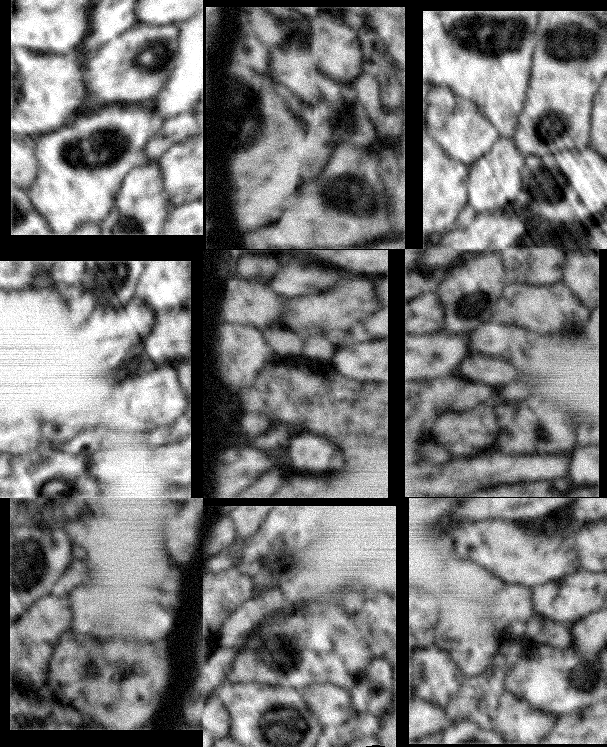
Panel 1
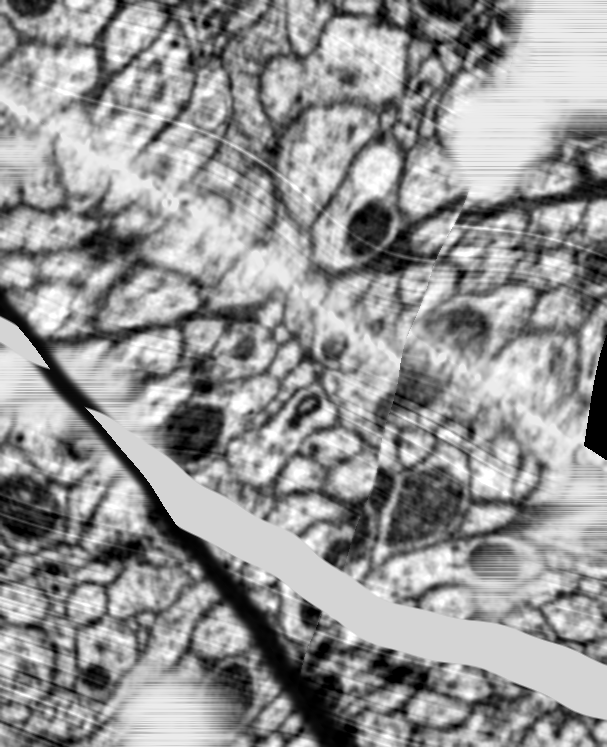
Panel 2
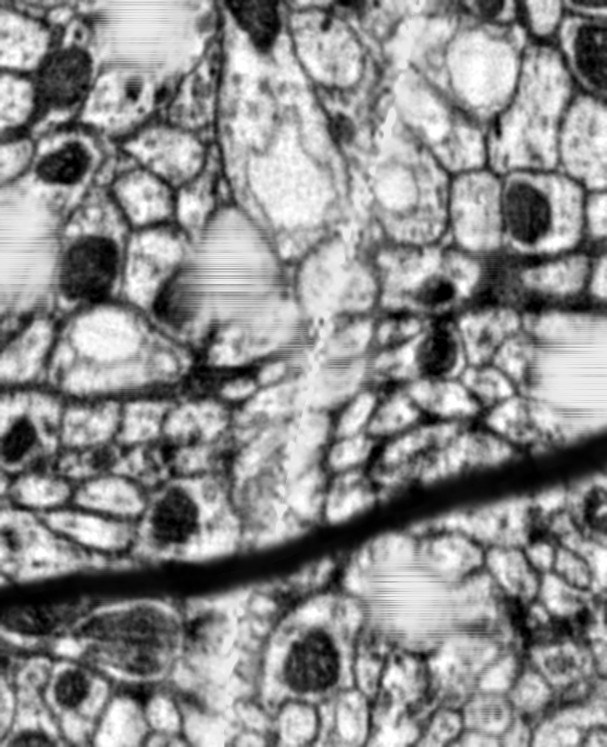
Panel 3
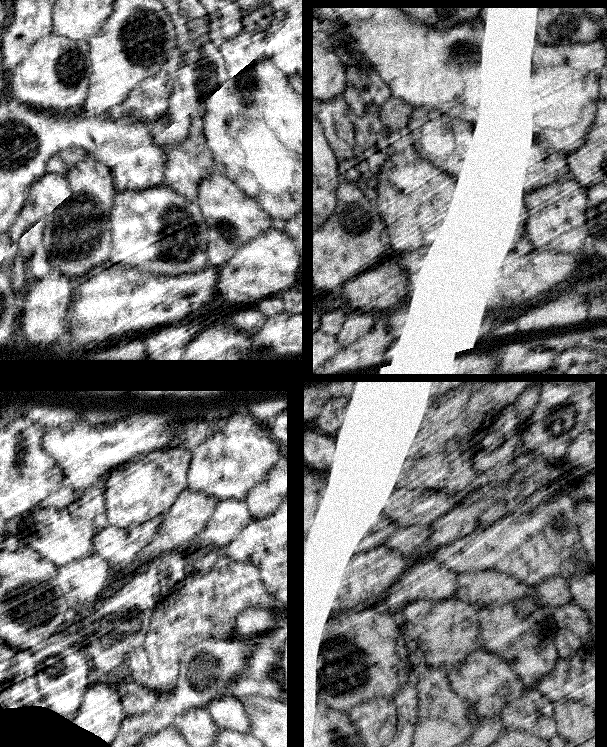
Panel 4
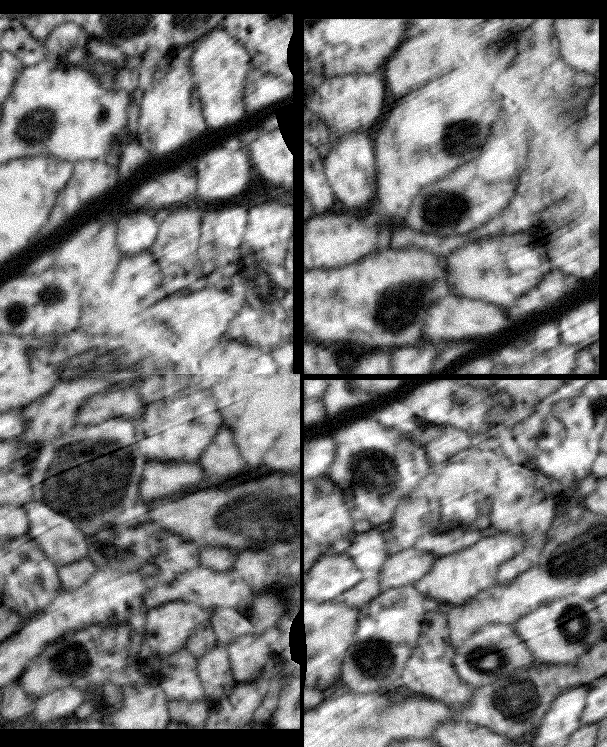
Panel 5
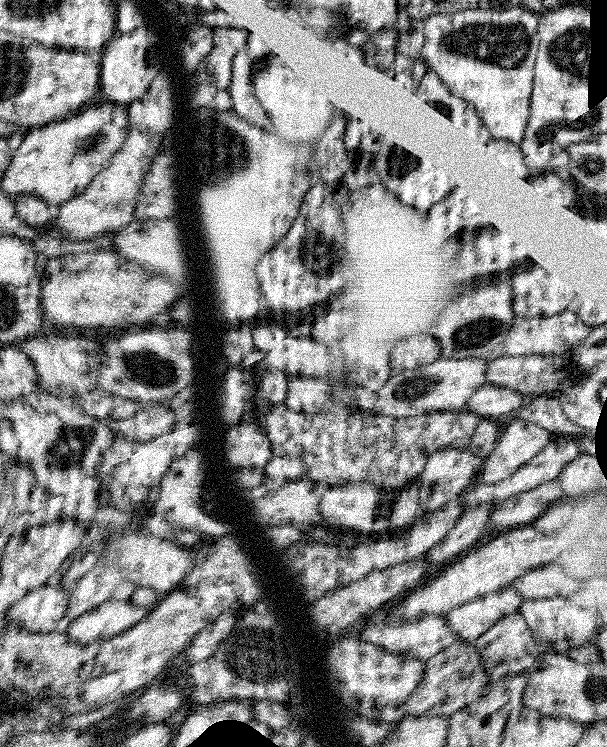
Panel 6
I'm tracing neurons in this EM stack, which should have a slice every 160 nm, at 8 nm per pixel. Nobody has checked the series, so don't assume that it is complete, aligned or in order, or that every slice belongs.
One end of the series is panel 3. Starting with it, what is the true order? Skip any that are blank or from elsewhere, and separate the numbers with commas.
3, 4, 1, 6, 2, 5

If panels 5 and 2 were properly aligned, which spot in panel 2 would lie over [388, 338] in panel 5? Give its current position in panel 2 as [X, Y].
[81, 321]

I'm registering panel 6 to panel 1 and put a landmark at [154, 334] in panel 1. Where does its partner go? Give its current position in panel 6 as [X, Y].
[132, 306]

